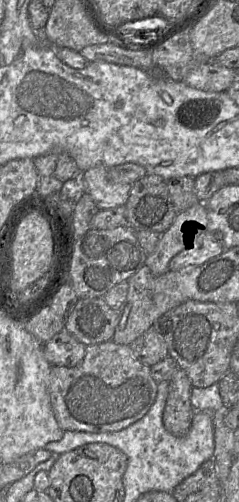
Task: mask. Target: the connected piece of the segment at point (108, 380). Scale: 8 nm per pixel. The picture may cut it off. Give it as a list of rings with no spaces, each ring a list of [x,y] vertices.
[[[111,341],[86,346],[83,361],[75,367],[52,366],[49,376],[49,395],[51,405],[58,425],[63,431],[84,431],[90,433],[117,432],[141,419],[151,408],[157,396],[158,382],[151,375],[151,366],[148,366],[136,358],[129,345],[118,344]]]

